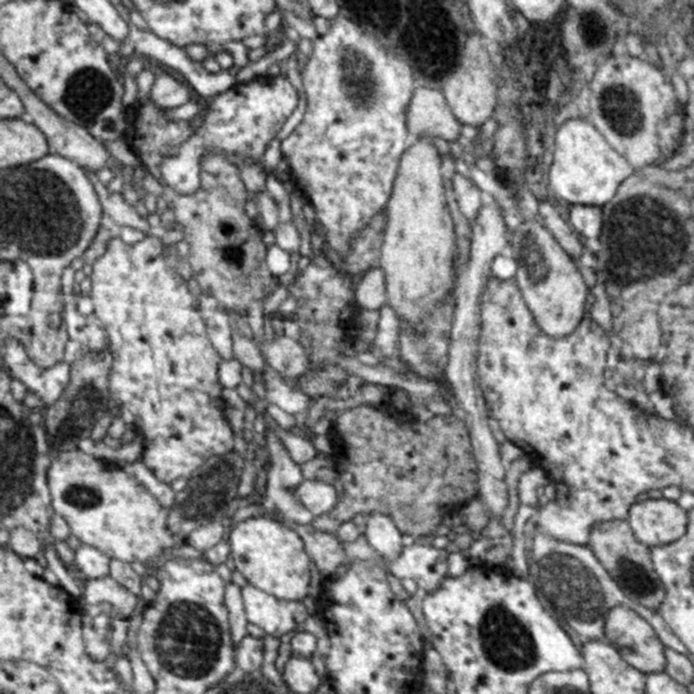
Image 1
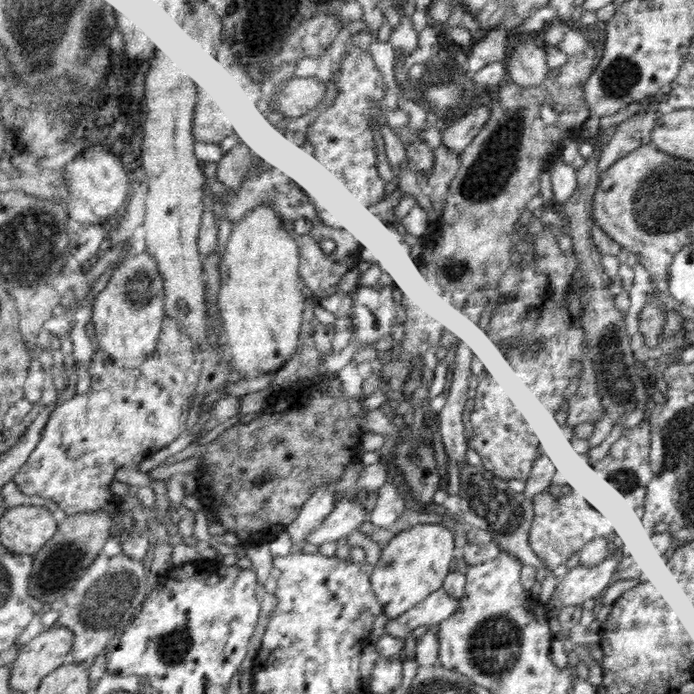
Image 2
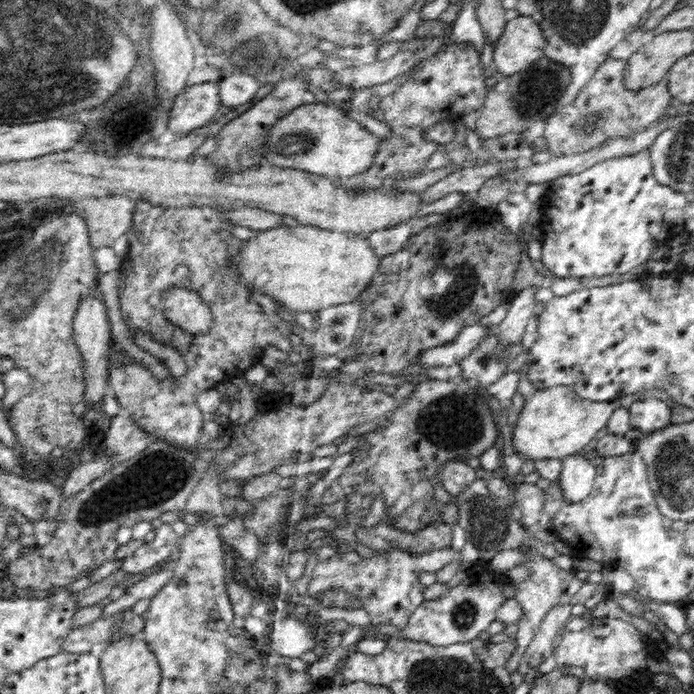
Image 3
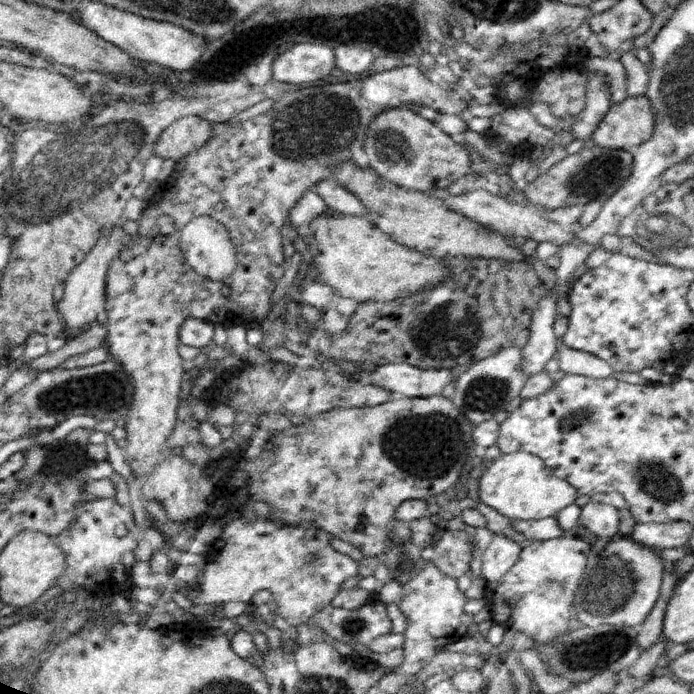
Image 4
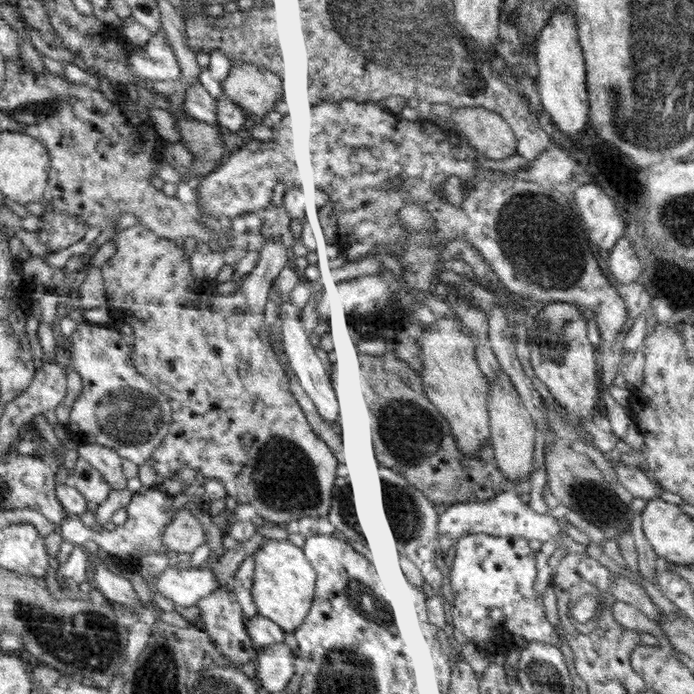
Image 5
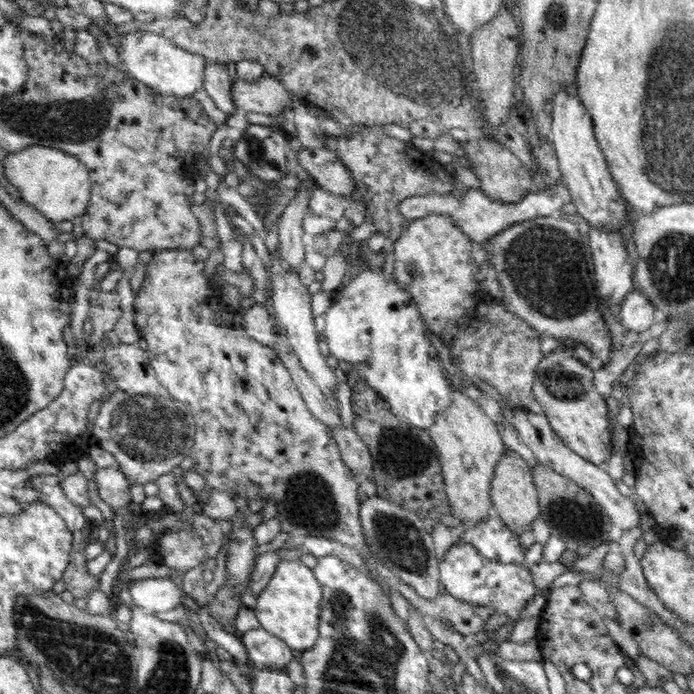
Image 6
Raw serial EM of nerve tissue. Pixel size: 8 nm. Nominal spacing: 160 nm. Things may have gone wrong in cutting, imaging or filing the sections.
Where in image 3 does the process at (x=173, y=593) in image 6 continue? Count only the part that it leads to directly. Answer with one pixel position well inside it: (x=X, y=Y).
(x=577, y=478)

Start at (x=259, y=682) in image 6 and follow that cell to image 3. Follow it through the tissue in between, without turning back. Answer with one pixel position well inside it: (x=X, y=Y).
(x=648, y=415)

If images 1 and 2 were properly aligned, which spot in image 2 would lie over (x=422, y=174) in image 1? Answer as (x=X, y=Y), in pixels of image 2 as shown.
(x=260, y=184)

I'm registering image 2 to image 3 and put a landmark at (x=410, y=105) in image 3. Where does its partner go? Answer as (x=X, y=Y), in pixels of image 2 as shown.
(x=88, y=424)

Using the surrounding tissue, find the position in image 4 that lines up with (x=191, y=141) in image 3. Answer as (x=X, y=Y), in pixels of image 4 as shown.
(x=278, y=94)

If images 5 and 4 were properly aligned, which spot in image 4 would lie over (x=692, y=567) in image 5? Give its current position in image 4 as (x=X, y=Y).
(x=671, y=118)

